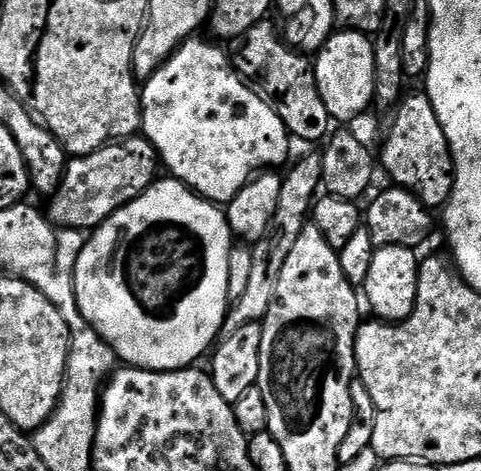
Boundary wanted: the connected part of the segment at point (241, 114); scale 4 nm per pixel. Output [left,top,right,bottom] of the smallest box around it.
[140,36,292,204]

